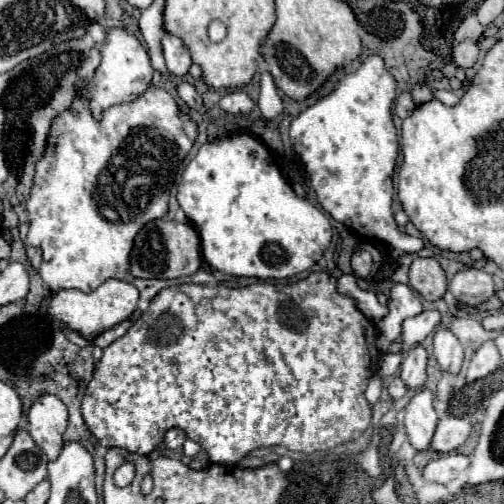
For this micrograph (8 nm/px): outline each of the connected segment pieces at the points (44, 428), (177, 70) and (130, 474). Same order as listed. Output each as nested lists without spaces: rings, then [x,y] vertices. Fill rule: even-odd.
[[[41,394],[29,414],[29,434],[43,448],[49,460],[55,460],[63,448],[63,432],[69,424],[67,406],[55,394]]]
[[[165,34],[161,44],[163,44],[163,56],[165,56],[169,72],[177,78],[183,78],[191,66],[191,56],[189,56],[187,48],[173,34]]]
[[[122,465],[116,470],[116,484],[119,487],[128,486],[135,476],[133,465]]]

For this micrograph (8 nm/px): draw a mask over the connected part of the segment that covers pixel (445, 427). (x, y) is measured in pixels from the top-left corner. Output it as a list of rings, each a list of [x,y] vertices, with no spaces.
[[[445,416],[437,424],[431,448],[441,454],[453,452],[467,440],[469,432],[471,432],[471,424],[467,420],[455,418],[455,416]]]

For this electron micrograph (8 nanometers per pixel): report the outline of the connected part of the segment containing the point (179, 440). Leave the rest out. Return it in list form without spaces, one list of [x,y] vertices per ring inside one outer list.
[[[171,428],[167,434],[165,434],[165,446],[167,448],[171,448],[171,450],[175,450],[175,448],[179,448],[179,446],[183,446],[183,442],[187,440],[187,436],[185,436],[185,432],[181,430],[181,428]]]

